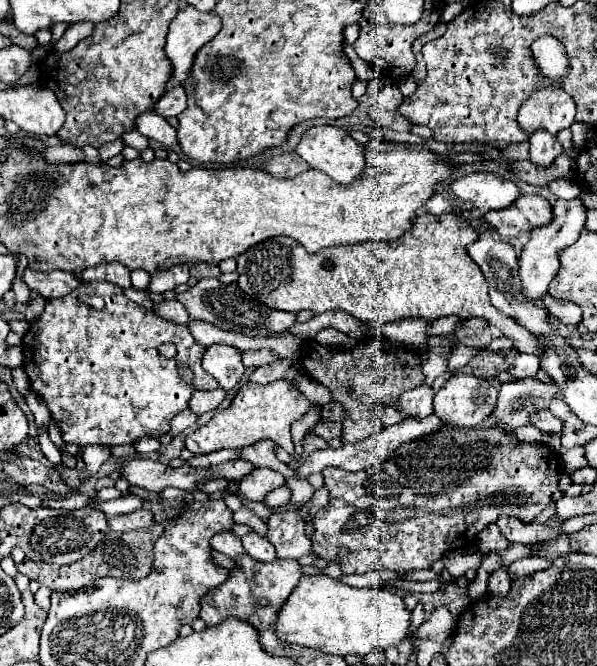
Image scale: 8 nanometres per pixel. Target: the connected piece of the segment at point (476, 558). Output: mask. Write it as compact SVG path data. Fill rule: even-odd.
M447 551L443 555L443 559L445 559L445 567L453 575L453 579L459 579L459 577L465 575L467 569L479 569L481 561L485 559L485 553L477 551L477 553L471 553L471 555L459 555L455 551Z

